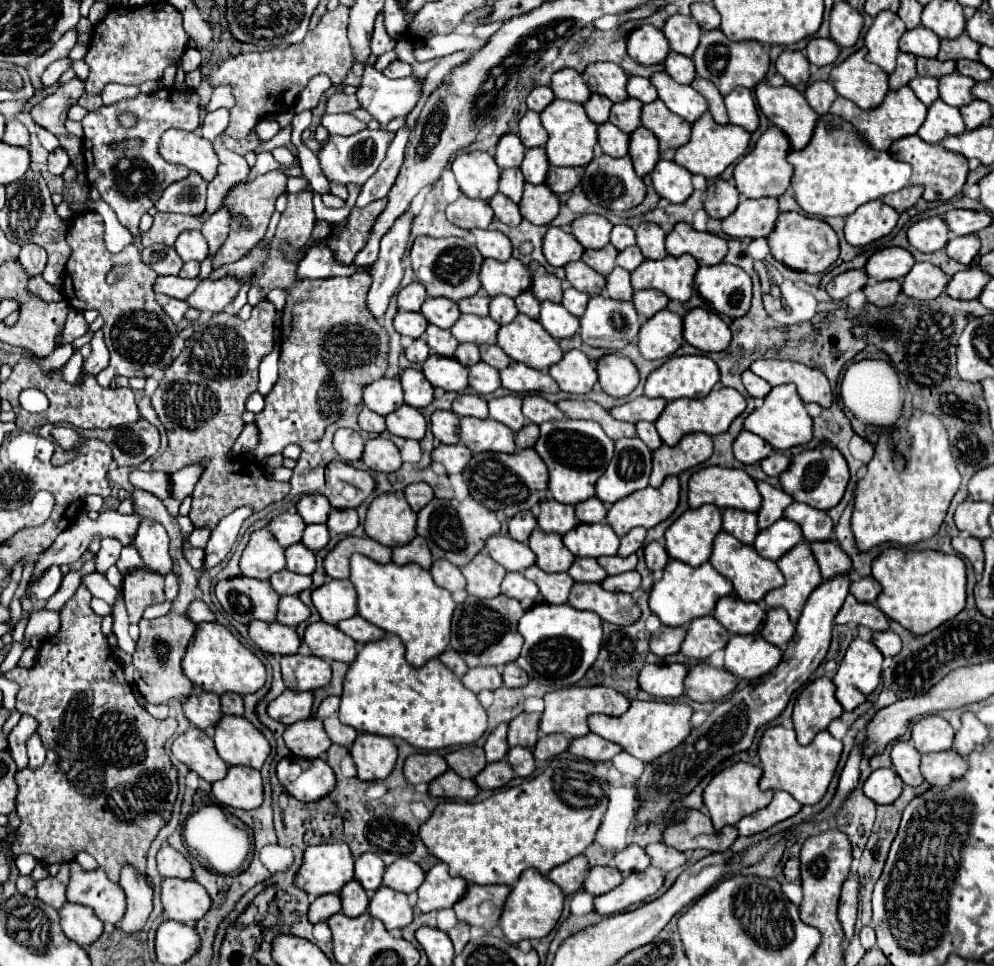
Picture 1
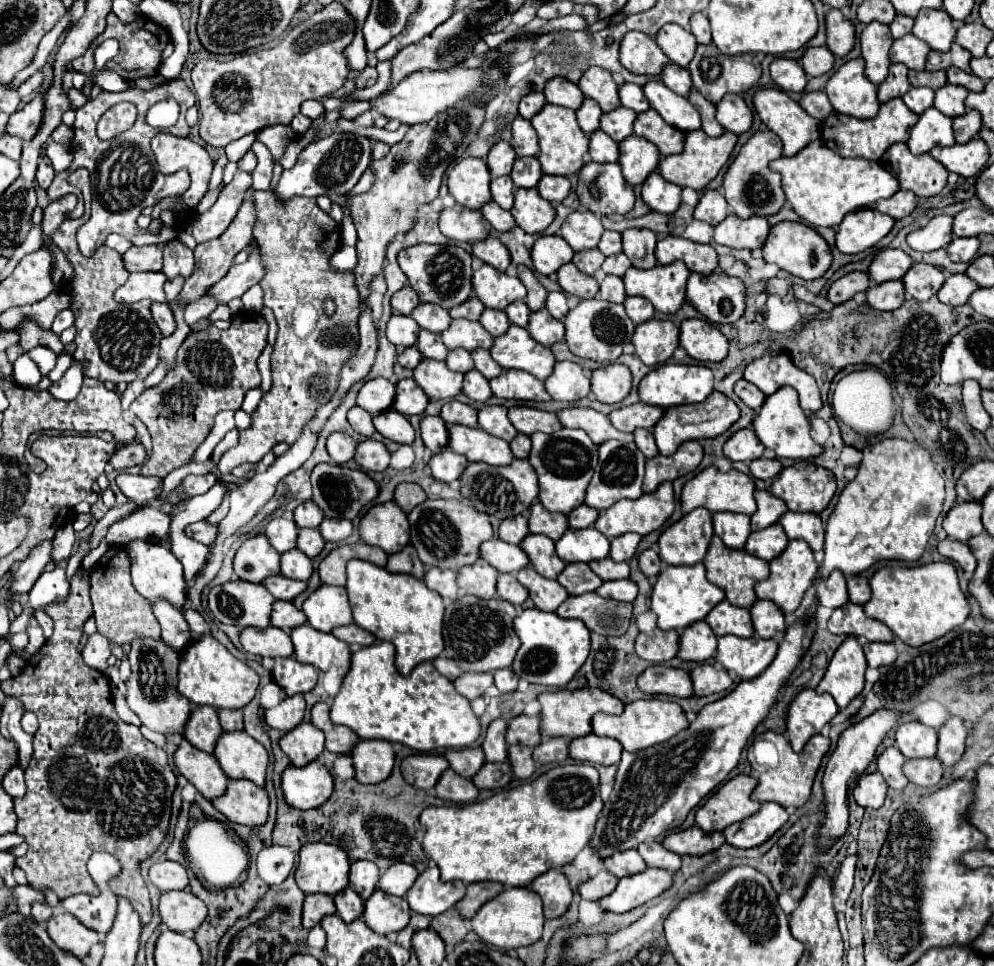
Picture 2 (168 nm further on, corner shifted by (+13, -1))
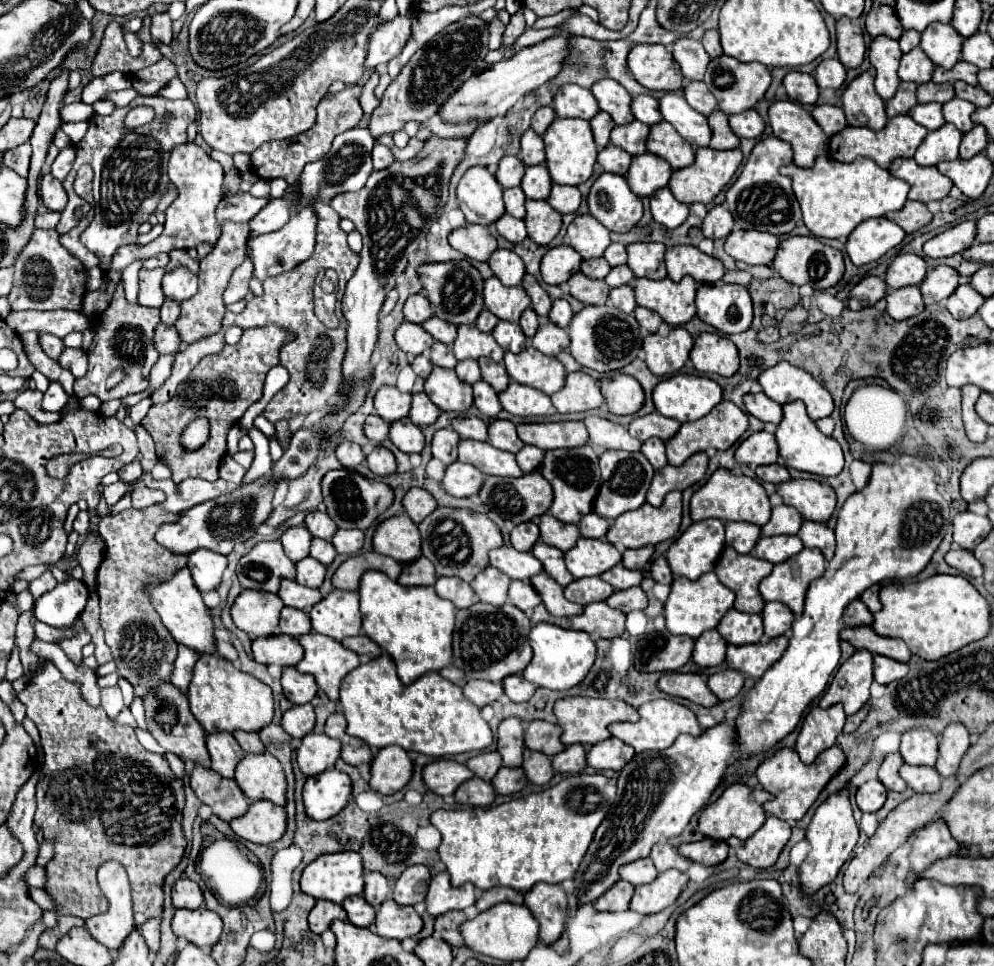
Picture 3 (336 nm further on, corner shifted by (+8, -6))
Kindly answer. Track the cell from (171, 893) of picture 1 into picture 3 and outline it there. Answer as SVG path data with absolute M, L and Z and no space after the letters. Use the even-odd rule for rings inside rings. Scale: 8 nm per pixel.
M177 909L173 915L173 933L177 937L185 937L197 947L209 949L219 941L223 933L223 921L209 909Z

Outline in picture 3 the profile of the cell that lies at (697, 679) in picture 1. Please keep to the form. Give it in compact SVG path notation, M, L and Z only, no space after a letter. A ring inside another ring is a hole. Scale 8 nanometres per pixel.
M723 669L711 675L707 683L709 683L709 689L723 701L723 699L733 699L741 691L743 681L745 681L745 675L741 671Z

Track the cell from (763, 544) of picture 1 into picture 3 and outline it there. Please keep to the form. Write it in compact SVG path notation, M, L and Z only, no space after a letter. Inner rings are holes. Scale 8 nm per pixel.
M797 535L761 537L755 545L755 555L771 563L783 563L803 549L803 541Z

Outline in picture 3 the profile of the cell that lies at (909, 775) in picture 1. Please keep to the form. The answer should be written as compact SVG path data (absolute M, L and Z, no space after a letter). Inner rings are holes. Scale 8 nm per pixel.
M891 753L885 757L885 761L879 767L879 781L883 781L883 785L889 791L905 791L907 789L907 785L899 777L901 765L903 765L903 757L899 753Z

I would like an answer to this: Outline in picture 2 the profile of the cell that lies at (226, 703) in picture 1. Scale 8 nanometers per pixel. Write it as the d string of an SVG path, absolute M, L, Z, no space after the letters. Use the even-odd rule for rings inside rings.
M218 710L218 718L224 730L242 730L242 712L240 710Z

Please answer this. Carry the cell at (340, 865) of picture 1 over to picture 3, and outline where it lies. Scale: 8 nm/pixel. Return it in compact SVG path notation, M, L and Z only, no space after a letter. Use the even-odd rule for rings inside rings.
M355 851L321 855L303 869L301 891L333 903L363 893L363 863Z

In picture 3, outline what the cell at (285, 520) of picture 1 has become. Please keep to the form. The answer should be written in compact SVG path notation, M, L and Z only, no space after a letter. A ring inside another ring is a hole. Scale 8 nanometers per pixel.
M291 527L281 535L285 553L293 559L293 563L297 563L309 555L311 539L313 539L313 535L307 531L307 527Z

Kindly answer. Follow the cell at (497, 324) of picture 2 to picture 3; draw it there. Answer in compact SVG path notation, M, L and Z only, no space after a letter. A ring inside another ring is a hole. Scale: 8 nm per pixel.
M501 321L501 323L495 327L493 337L495 337L495 341L497 341L505 351L511 351L511 353L521 353L521 351L527 347L525 335L523 335L523 331L521 331L521 327L519 327L517 323Z

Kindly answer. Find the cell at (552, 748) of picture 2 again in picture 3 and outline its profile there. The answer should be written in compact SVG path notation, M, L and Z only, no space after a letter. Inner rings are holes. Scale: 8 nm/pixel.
M569 745L559 755L553 755L553 767L559 773L581 773L587 767L585 755L587 751L583 745Z

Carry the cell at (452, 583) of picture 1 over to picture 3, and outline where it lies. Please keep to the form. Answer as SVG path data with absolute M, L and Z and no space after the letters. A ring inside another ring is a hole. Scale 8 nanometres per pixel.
M437 579L435 591L439 597L449 599L457 609L465 609L475 603L475 593L463 579Z

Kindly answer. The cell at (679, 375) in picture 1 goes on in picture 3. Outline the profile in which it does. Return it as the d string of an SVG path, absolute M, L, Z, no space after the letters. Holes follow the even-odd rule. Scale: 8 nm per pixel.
M673 375L653 391L655 409L679 423L705 417L721 401L721 387L713 379L697 375Z

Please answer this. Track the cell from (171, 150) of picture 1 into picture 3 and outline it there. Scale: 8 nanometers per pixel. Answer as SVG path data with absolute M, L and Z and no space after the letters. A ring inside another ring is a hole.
M185 143L185 145L175 147L175 151L171 153L169 179L177 185L179 197L165 211L167 221L165 221L163 233L145 247L137 247L137 245L121 247L113 255L111 269L123 271L135 259L147 259L151 255L169 253L173 249L191 249L191 247L197 247L201 243L209 243L213 247L219 241L221 229L219 229L219 223L215 219L215 209L217 209L217 205L223 197L223 191L221 191L221 187L223 187L223 167L217 161L213 161L199 145Z

